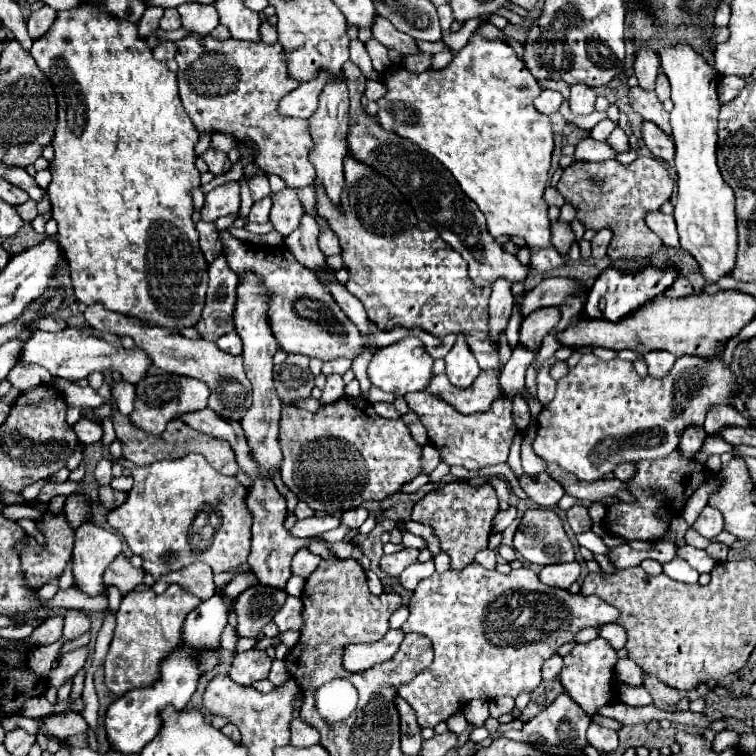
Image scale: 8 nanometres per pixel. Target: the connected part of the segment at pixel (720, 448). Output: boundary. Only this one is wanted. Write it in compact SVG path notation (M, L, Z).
M707 435L702 448L695 455L694 460L698 460L701 464L706 466L707 459L712 455L722 455L723 453L733 454L733 446L725 442L718 435Z

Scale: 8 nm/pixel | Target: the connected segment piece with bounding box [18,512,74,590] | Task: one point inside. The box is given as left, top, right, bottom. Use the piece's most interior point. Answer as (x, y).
(40, 563)

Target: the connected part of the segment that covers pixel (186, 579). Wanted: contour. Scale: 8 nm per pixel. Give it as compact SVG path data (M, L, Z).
M190 564L188 568L170 574L170 582L182 584L190 594L198 596L200 600L208 600L208 596L216 594L212 570L208 568L208 564Z

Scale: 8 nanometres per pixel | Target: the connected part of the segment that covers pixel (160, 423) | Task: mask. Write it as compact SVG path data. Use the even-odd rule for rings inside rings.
M156 372L146 376L142 382L136 384L136 408L130 414L130 420L150 432L150 434L160 434L164 432L166 424L176 416L176 414L186 414L186 412L196 412L204 410L208 406L208 386L196 378L188 376L176 376L168 372ZM158 374L158 376L156 376Z

